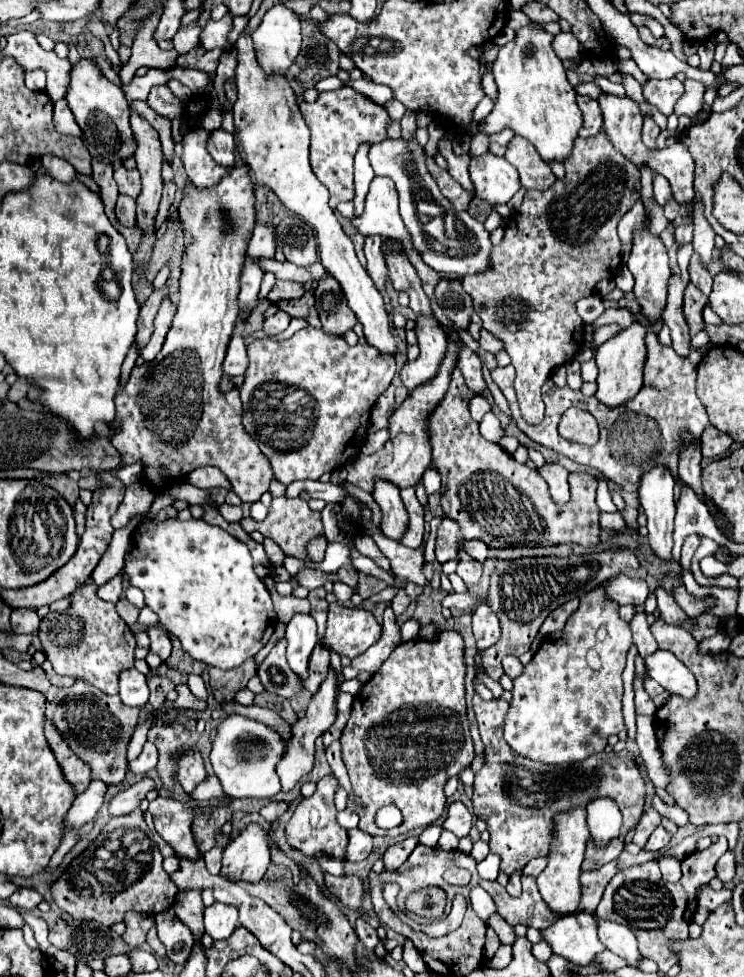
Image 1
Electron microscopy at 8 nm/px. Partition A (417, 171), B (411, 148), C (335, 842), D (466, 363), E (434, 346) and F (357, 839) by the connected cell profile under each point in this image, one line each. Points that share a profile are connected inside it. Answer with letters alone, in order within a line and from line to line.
A B
C
D
E
F

